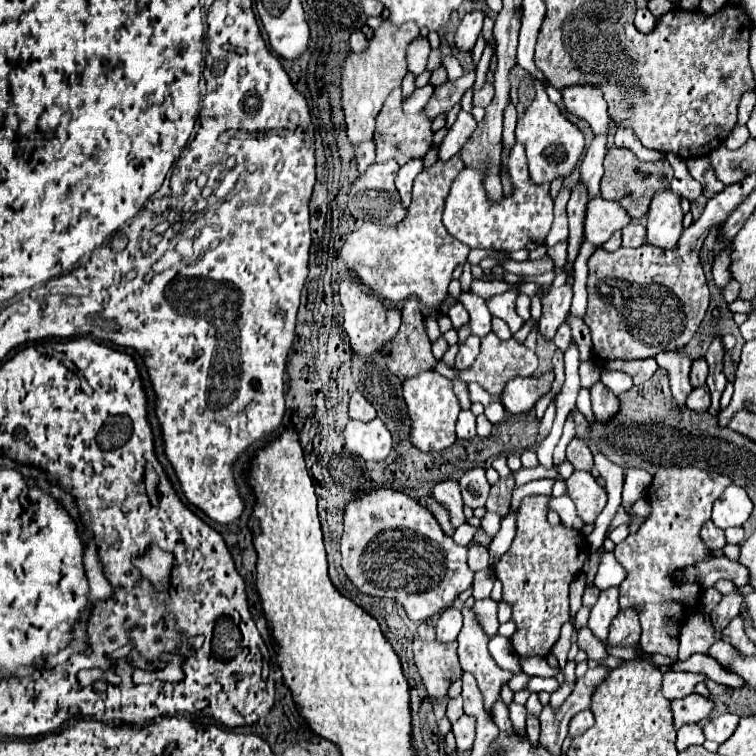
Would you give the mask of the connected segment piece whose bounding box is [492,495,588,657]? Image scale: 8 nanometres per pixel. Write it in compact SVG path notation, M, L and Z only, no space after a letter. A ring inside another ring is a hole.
M532 495L520 501L516 537L510 549L492 567L496 579L502 581L502 601L514 609L512 619L516 621L516 633L510 641L520 657L544 657L554 647L560 627L570 621L568 585L580 573L588 557L588 543L580 531L562 525L552 527L546 521L548 501L548 495Z

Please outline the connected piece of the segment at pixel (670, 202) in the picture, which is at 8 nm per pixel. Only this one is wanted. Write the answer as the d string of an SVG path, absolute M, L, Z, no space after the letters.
M672 189L658 191L648 209L648 243L662 249L674 249L682 233L682 217L680 195L676 195Z

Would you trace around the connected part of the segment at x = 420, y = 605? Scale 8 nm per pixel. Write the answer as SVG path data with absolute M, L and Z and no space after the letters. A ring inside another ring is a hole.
M390 487L372 489L360 499L346 503L340 553L342 569L360 593L398 601L404 607L406 615L414 621L426 621L434 613L442 613L454 603L458 593L466 591L472 585L474 579L474 571L466 563L468 549L456 545L452 537L442 535L442 529L438 527L438 523L434 523L434 515L430 515L430 511L416 499Z

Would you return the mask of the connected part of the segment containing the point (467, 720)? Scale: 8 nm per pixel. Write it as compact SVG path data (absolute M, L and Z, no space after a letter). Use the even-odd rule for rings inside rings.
M462 715L452 725L452 731L454 731L454 737L456 737L456 745L458 745L460 751L472 749L472 743L474 743L474 727L476 727L476 719L474 717L468 717L468 715Z

